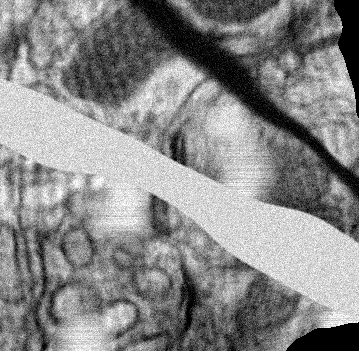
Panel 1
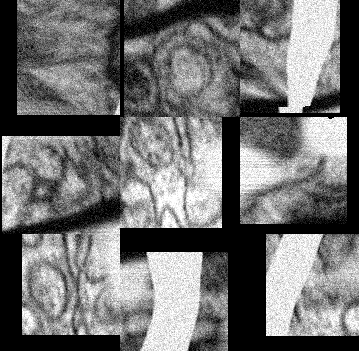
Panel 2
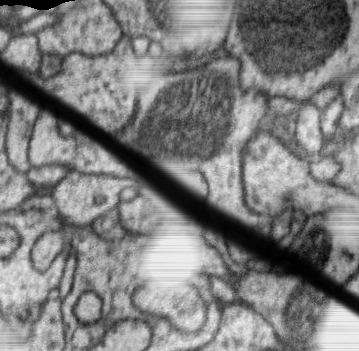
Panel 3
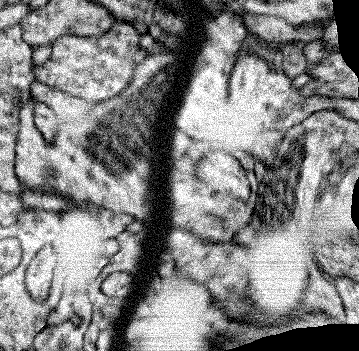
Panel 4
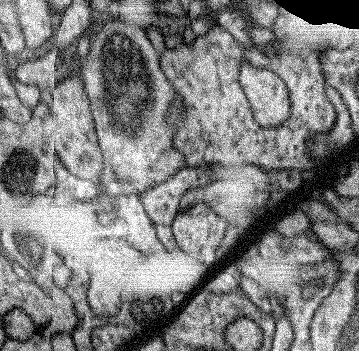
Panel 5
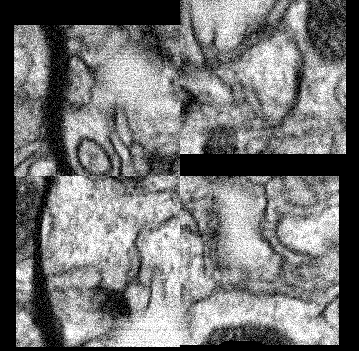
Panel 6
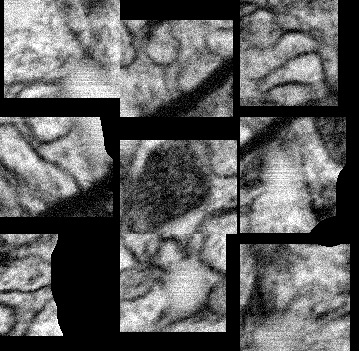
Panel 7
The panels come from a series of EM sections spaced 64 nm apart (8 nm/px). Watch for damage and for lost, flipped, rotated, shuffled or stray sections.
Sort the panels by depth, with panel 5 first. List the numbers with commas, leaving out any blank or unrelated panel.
5, 6, 7, 3, 4, 1, 2

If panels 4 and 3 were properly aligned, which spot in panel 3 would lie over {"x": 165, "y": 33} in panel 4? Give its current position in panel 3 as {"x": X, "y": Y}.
{"x": 165, "y": 60}

